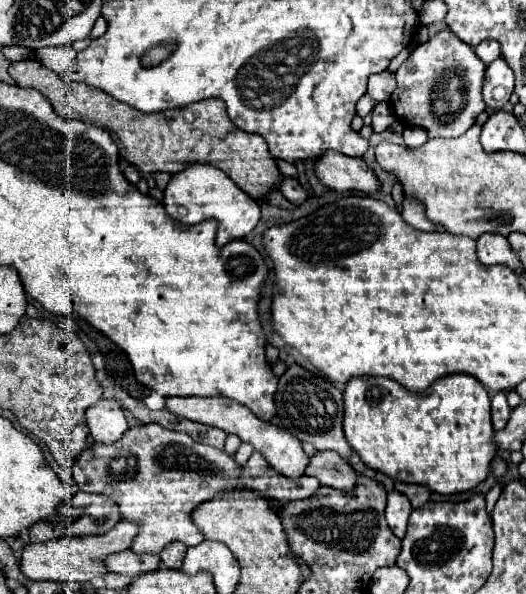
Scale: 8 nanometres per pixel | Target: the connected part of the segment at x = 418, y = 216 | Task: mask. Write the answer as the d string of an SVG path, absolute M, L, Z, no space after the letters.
M404 196L402 198L402 218L416 230L424 230L424 232L432 232L436 230L436 226L426 218L424 212L424 204L420 204L416 198L412 196Z

